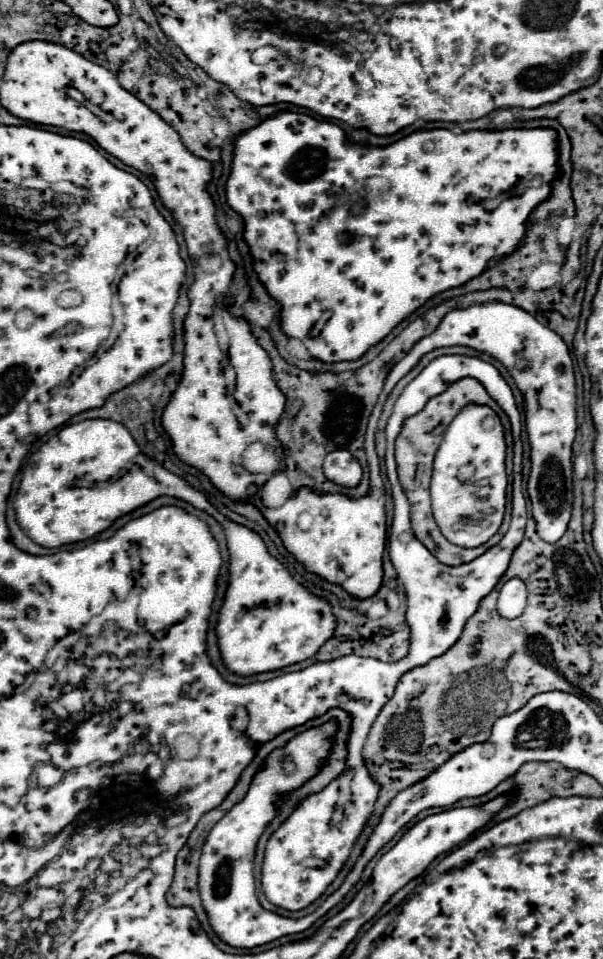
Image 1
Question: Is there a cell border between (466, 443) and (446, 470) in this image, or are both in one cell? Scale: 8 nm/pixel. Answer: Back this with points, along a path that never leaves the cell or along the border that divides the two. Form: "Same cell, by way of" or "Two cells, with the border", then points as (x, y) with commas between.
Same cell, by way of (442, 468)

